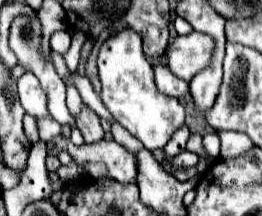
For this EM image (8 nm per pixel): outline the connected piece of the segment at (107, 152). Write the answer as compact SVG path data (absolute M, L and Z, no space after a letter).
M54 137L48 143L48 155L58 155L62 149L66 149L74 161L78 163L88 163L88 161L102 161L108 167L108 173L114 181L118 183L134 183L136 181L136 155L126 151L122 145L118 145L116 141L100 141L94 145L72 145L72 141L64 139L64 137Z

